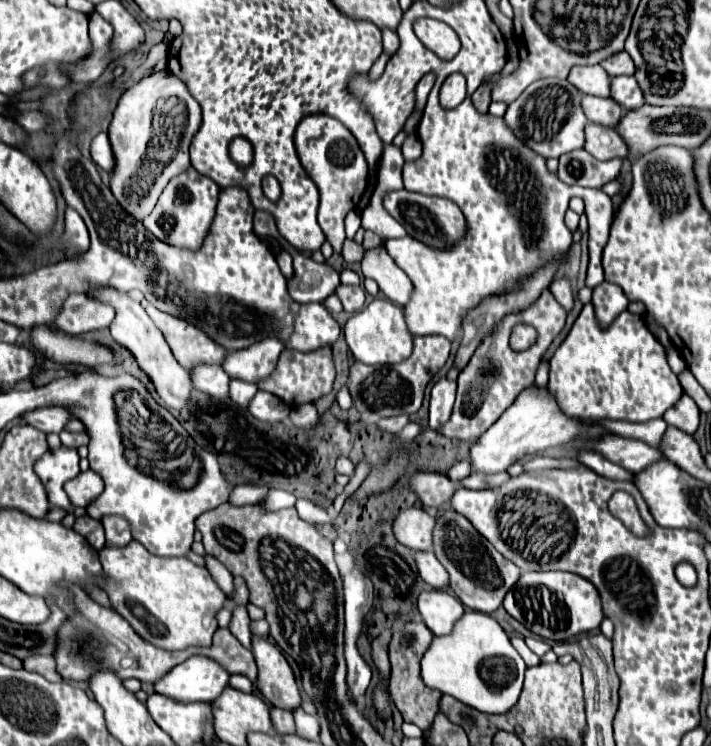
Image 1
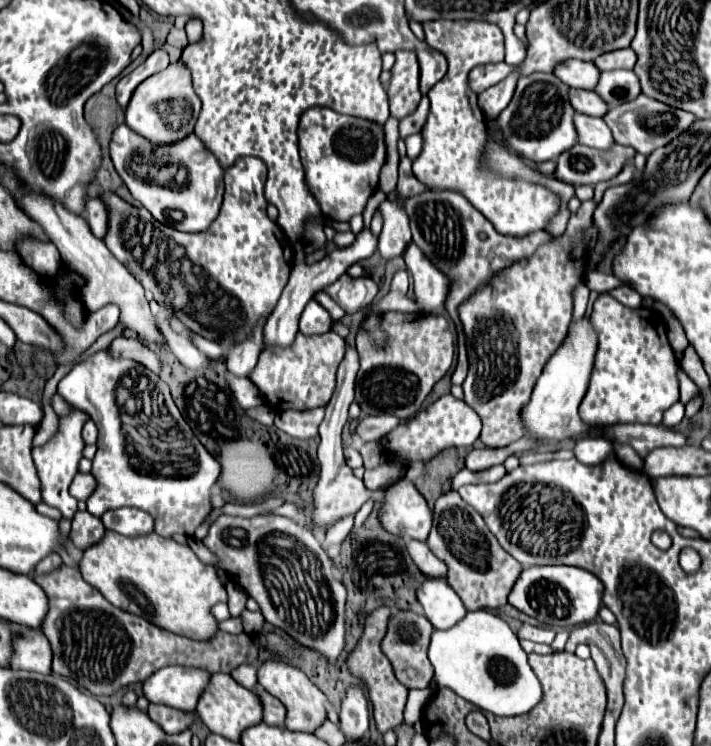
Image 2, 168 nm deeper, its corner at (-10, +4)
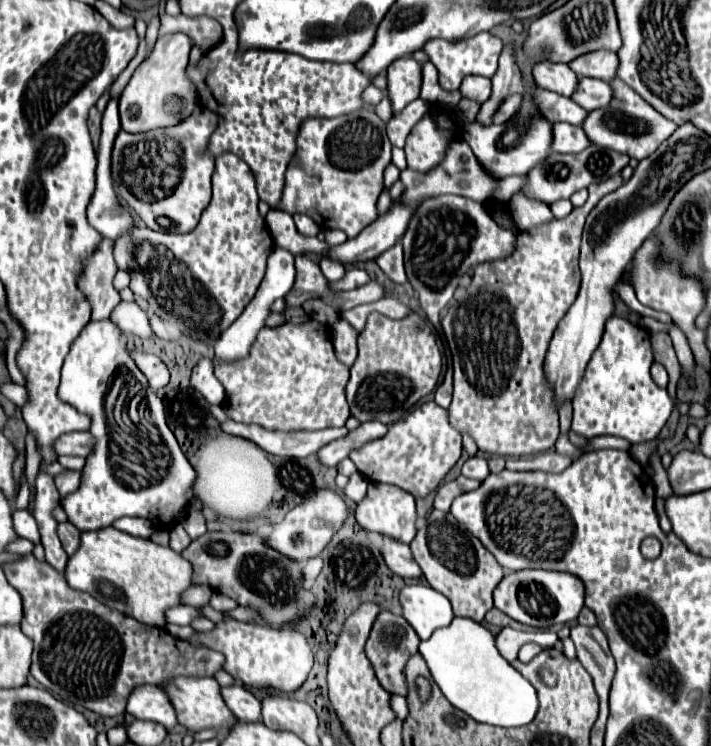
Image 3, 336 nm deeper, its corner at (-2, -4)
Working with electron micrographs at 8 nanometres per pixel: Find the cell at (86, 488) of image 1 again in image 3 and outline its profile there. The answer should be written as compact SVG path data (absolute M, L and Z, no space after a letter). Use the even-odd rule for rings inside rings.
M64 470L62 474L54 476L54 482L56 482L56 488L58 488L60 496L64 498L66 494L78 490L80 478L82 478L82 472L76 472L76 470Z

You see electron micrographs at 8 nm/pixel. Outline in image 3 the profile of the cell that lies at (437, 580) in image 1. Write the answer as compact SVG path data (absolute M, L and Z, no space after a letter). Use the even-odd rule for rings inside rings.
M384 536L384 544L382 544L380 552L382 552L382 558L384 558L386 566L394 574L398 574L402 578L418 578L418 576L422 576L416 560L412 558L412 552L410 552L408 544Z

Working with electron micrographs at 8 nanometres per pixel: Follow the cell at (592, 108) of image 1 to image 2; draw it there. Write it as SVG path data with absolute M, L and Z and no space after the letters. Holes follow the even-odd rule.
M570 90L570 100L576 112L588 116L604 116L608 112L608 104L594 90Z

